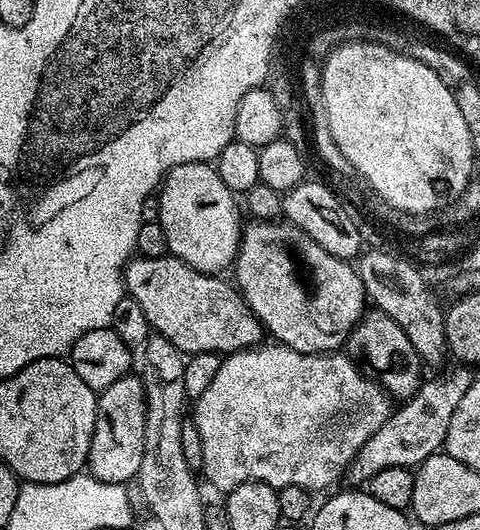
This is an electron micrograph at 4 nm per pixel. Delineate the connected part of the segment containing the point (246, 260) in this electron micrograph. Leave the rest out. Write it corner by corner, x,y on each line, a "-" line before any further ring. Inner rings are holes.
249,221
244,224
241,232
241,244
237,250
237,257
232,264
231,271
237,274
235,278
235,286
244,297
246,305
249,306
255,313
255,317
260,321
262,328
266,332
269,331
274,335
278,344
291,348
292,351
302,351
303,353
311,353
312,355
323,355
326,353
337,353
348,344
349,335
353,328
361,321
361,316
367,310
367,296
365,293
365,286
361,280
360,270
350,260
340,259
331,253
327,253
327,249
323,249
323,245
315,245
315,241
311,241
311,237
294,233
295,228
292,223
288,221

